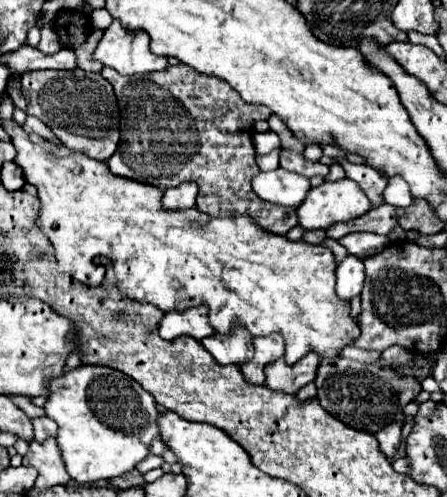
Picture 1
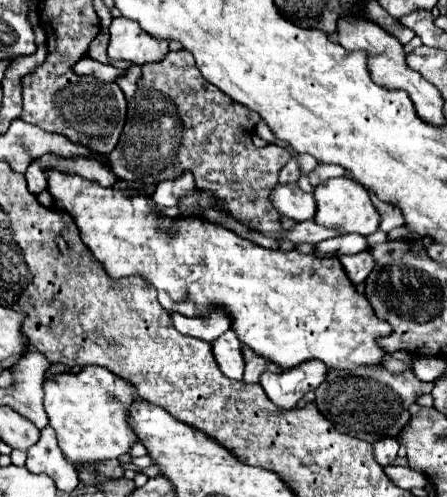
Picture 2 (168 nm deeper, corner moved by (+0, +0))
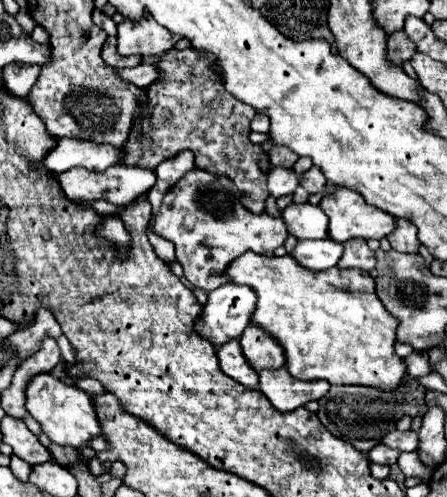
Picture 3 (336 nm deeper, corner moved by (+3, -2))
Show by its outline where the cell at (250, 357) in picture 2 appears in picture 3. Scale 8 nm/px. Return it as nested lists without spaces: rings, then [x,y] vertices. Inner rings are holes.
[[[250,324],[240,336],[240,346],[248,364],[256,372],[260,372],[262,368],[282,368],[286,362],[282,348],[266,332],[262,332],[262,328],[256,328],[254,324]]]

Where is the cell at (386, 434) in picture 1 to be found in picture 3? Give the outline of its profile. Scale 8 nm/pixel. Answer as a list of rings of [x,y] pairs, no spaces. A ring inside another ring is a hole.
[[[378,444],[378,446],[374,446],[374,448],[368,452],[368,458],[370,458],[370,462],[392,466],[392,464],[396,464],[398,454],[400,454],[398,450],[388,448],[388,446],[384,446],[384,444]]]

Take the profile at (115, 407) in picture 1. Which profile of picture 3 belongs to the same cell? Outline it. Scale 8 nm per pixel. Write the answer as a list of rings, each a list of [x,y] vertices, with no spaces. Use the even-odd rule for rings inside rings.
[[[38,374],[28,384],[26,398],[28,398],[26,400],[28,412],[42,424],[44,434],[54,444],[84,448],[84,446],[88,446],[88,442],[92,438],[102,434],[102,428],[98,424],[98,414],[94,414],[92,396],[76,386],[68,386],[50,374]]]

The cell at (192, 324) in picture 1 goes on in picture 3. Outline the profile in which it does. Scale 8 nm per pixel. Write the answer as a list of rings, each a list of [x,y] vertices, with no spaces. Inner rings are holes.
[[[222,284],[214,292],[208,292],[208,302],[202,306],[202,314],[198,316],[194,330],[214,346],[224,344],[228,340],[238,338],[244,332],[244,328],[250,324],[254,306],[256,306],[256,296],[250,288],[236,284]]]

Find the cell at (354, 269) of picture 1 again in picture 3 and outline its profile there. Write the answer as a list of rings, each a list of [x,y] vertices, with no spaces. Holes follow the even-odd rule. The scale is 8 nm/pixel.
[[[354,238],[344,242],[344,254],[338,262],[338,268],[358,268],[364,272],[370,272],[376,266],[374,252],[368,248],[366,240]]]

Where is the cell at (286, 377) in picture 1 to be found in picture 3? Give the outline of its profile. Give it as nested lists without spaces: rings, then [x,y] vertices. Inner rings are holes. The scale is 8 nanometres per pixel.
[[[286,368],[260,372],[260,392],[278,412],[292,412],[310,400],[318,400],[328,392],[328,388],[330,384],[326,380],[296,380]]]

